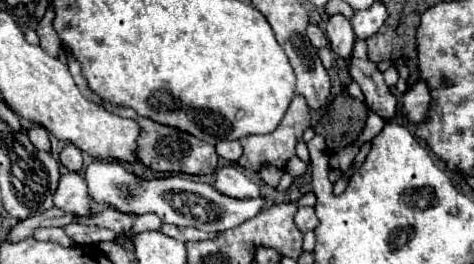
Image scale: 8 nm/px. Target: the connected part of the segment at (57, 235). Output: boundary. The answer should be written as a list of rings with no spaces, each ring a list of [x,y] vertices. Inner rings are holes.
[[[38,227],[38,229],[34,231],[34,237],[36,237],[38,241],[56,241],[56,243],[60,243],[60,245],[64,245],[64,247],[74,245],[72,239],[68,239],[62,229],[44,229],[44,227]]]

